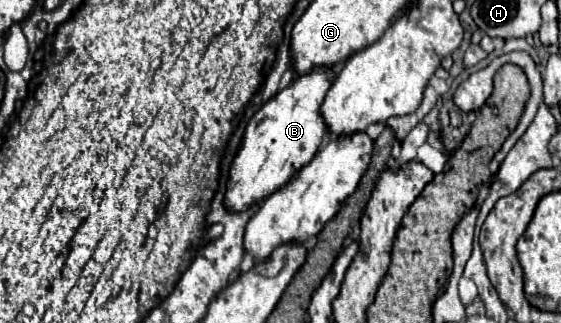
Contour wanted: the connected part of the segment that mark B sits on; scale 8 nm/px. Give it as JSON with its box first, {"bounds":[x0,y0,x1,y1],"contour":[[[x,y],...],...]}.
{"bounds":[225,65,335,211],"contour":[[[317,65],[309,73],[297,75],[283,91],[271,97],[249,121],[237,157],[233,159],[225,205],[231,211],[245,211],[249,205],[263,201],[273,191],[283,187],[303,165],[317,153],[327,123],[321,115],[325,93],[335,79],[333,67]]]}

